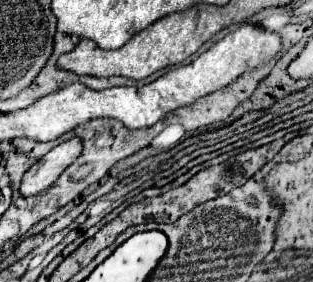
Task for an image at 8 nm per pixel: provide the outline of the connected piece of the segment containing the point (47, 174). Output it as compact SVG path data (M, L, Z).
M78 138L66 140L56 148L52 148L46 156L42 156L36 164L32 164L30 170L26 170L26 174L22 176L20 194L34 196L52 186L58 180L58 176L80 156L80 152L82 144Z

